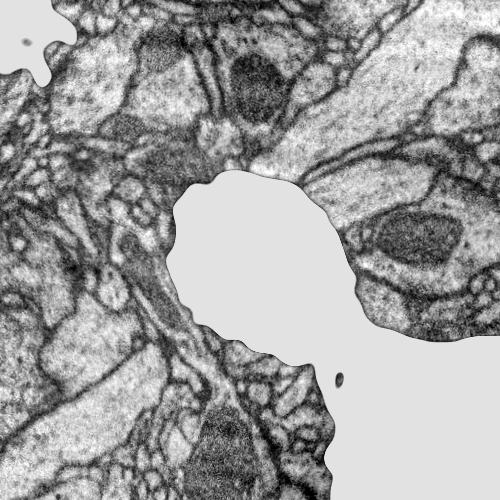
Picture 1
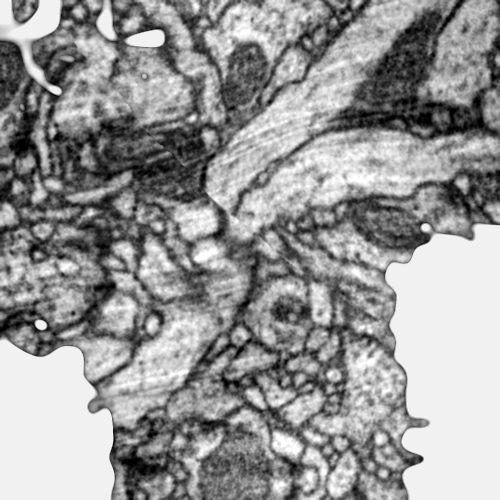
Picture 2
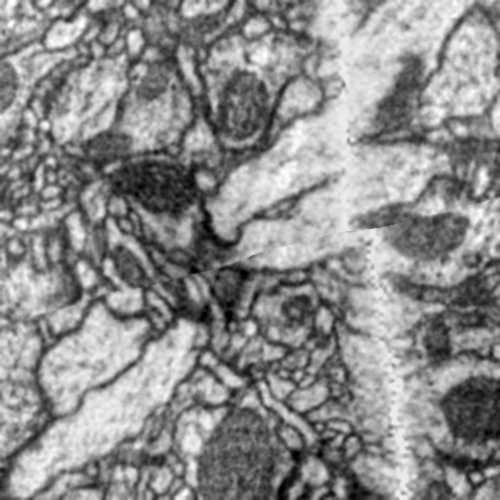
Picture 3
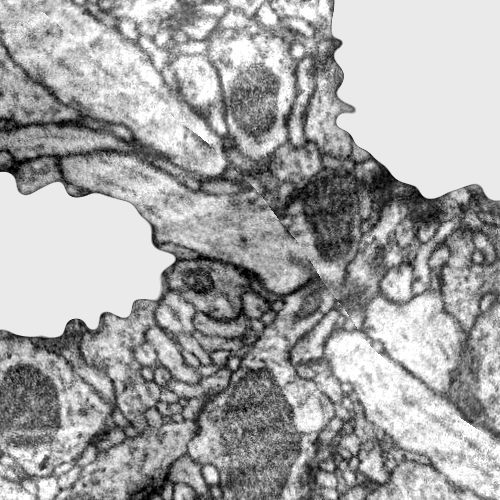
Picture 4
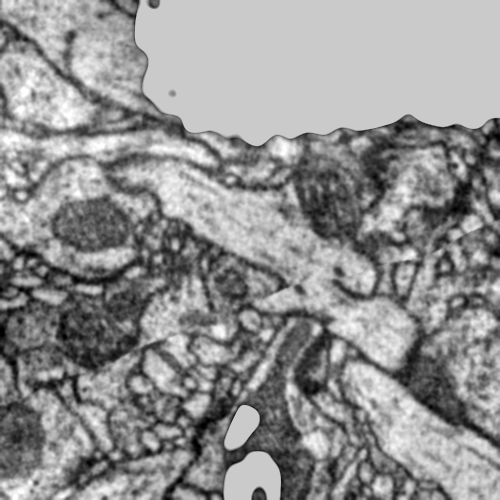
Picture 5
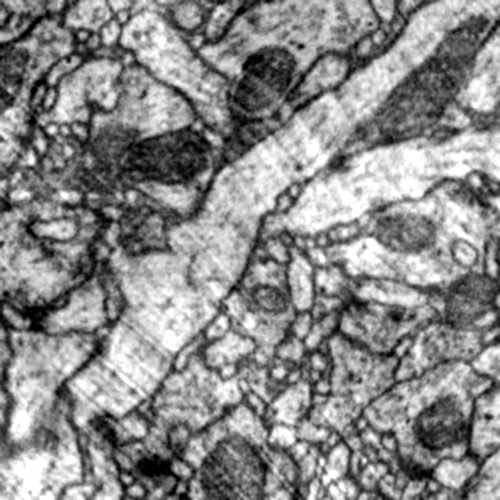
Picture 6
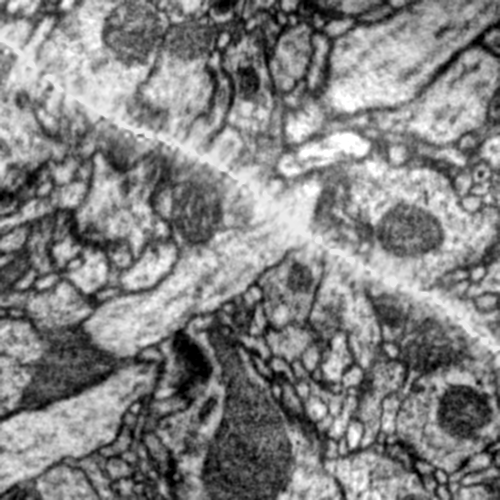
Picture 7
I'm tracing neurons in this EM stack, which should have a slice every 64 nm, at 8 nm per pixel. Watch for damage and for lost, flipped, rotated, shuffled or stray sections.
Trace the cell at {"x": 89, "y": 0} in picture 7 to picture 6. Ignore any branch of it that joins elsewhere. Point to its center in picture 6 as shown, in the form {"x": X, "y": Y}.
{"x": 96, "y": 82}

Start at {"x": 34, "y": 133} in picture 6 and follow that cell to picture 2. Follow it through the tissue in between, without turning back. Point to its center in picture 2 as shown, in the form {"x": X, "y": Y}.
{"x": 40, "y": 194}

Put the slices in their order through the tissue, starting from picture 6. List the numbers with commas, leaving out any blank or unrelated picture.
6, 2, 3, 1, 4, 5, 7

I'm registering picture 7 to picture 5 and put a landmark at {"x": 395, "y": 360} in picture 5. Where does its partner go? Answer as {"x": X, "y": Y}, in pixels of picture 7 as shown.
{"x": 94, "y": 359}

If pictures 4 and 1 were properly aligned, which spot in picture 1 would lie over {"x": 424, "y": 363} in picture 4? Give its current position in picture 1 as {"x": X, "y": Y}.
{"x": 96, "y": 361}

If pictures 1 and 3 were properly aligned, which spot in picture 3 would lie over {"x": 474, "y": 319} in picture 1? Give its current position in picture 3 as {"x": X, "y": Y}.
{"x": 477, "y": 310}

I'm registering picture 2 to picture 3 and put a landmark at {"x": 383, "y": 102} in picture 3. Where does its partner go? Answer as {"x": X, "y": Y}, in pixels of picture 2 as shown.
{"x": 376, "y": 88}

